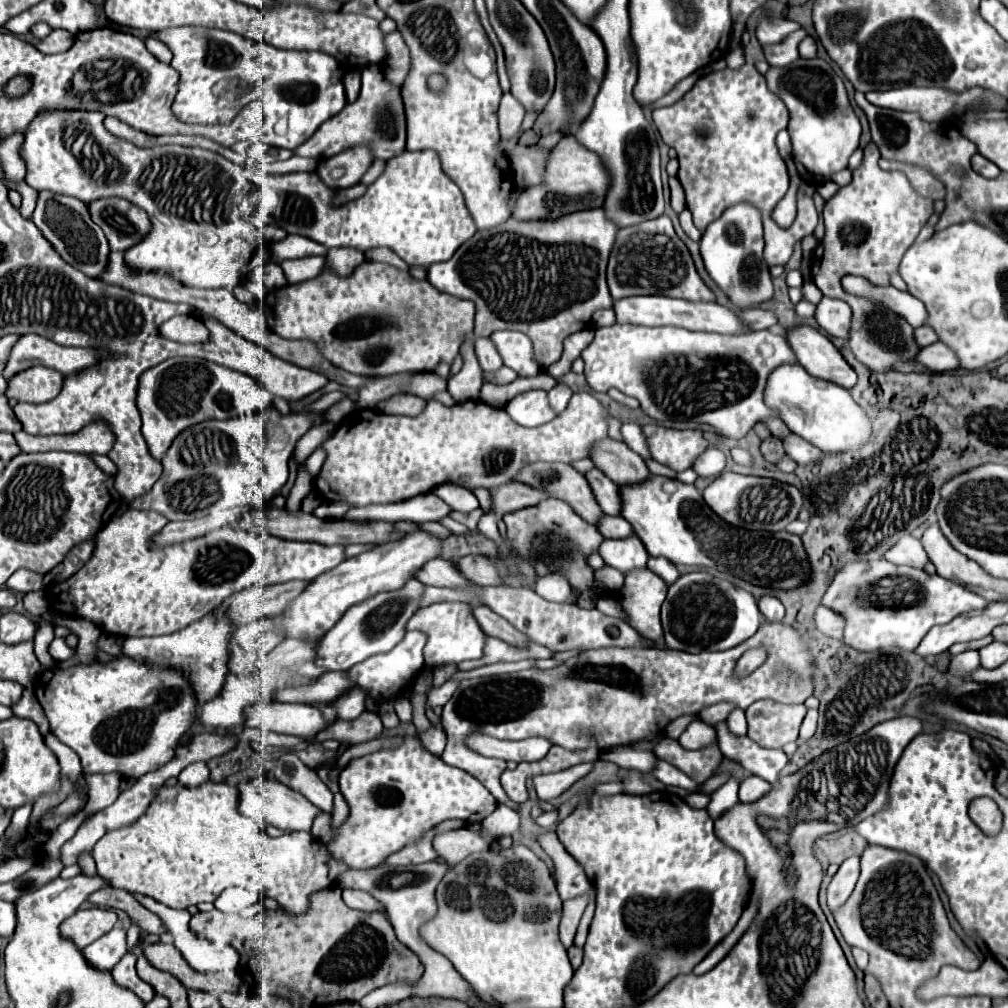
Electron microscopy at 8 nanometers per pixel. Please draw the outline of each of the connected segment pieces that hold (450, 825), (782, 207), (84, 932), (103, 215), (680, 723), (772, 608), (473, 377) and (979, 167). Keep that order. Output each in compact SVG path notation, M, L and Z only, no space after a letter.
M445 820L437 826L433 826L431 830L427 830L417 842L413 844L407 844L405 848L401 848L399 852L391 854L383 866L409 866L409 864L421 864L421 862L431 862L431 860L437 860L437 852L433 848L433 838L437 834L443 834L443 832L451 832L451 830L459 830L463 828L465 822L461 820Z
M791 158L787 160L787 170L789 170L790 176L789 189L772 212L772 218L782 228L788 228L795 220L797 214L797 190L801 186L799 172L797 172L795 162Z
M109 908L77 910L61 924L61 934L73 938L79 948L89 946L103 934L107 934L117 922L117 914Z
M103 198L89 204L93 222L105 232L111 250L125 252L151 232L151 218L123 198Z
M685 716L685 718L677 718L677 720L673 720L669 726L667 726L667 736L671 736L671 738L679 738L681 736L681 732L687 728L687 724L691 722L691 720L695 720L697 716Z
M763 596L759 600L759 610L761 610L761 614L765 616L767 622L781 622L783 616L785 616L783 604L773 596Z
M467 340L461 348L465 366L461 368L459 374L451 376L447 382L447 390L451 392L455 402L465 402L465 400L479 400L479 390L483 386L483 372L474 352L474 341Z
M975 154L971 158L971 166L975 172L985 176L985 178L997 178L1001 174L1001 170L987 158L983 158L981 154Z

